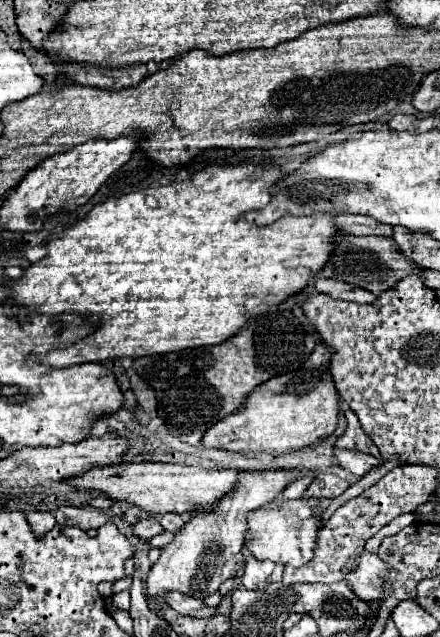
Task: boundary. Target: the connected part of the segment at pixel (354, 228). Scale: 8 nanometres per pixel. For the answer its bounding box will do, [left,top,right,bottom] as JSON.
[336,215,392,237]

